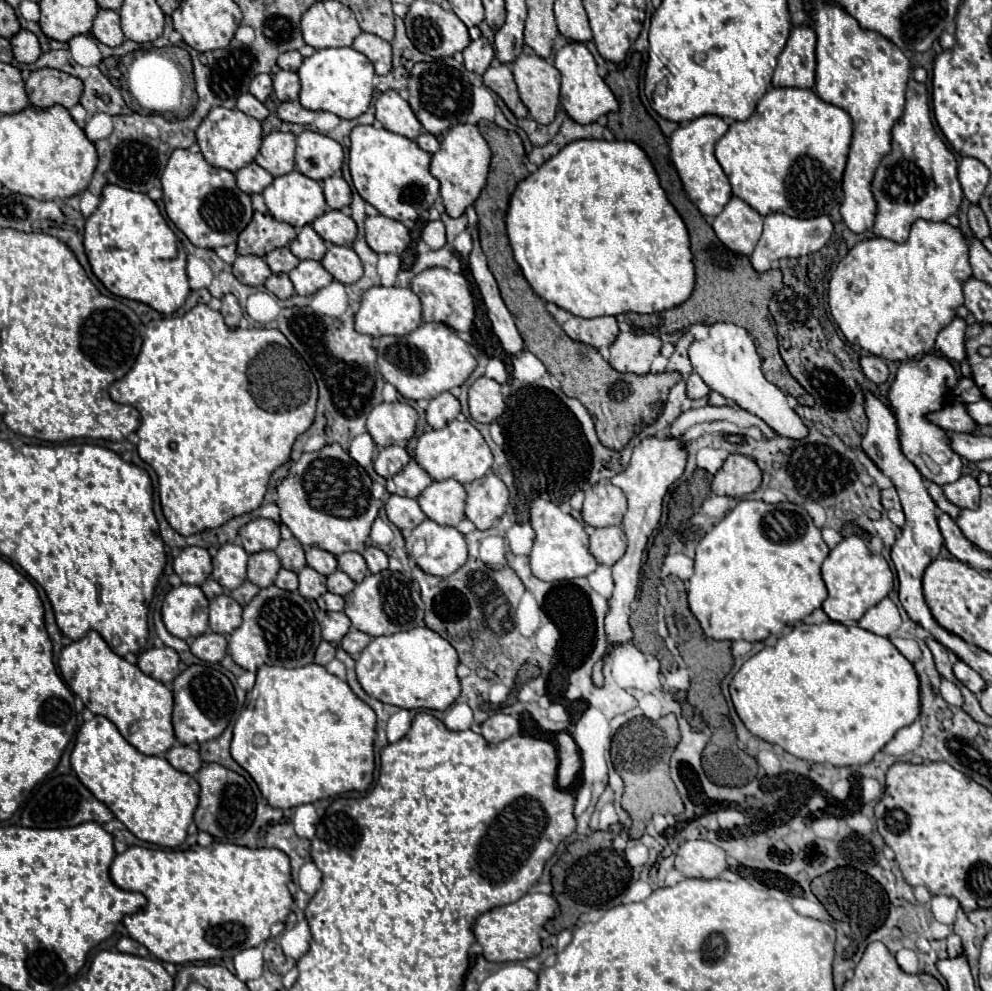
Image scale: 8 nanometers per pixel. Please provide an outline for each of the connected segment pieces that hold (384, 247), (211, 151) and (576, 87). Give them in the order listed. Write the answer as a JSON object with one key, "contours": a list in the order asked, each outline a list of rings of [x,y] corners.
{"contours":[[[[378,214],[365,219],[365,241],[375,253],[397,253],[401,255],[411,237],[403,223]]],[[[213,107],[207,117],[201,121],[201,125],[195,131],[199,149],[205,157],[205,161],[213,167],[227,169],[231,173],[239,171],[241,167],[249,165],[261,147],[261,123],[239,109],[225,109],[225,107]]],[[[569,43],[563,49],[559,49],[555,55],[555,67],[561,73],[561,105],[573,121],[587,125],[597,121],[601,115],[607,115],[619,109],[615,95],[599,77],[597,63],[593,65],[593,55],[583,43]]]]}

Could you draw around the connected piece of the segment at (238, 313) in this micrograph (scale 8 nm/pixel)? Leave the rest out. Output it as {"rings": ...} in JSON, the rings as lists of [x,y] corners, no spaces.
{"rings":[[[229,293],[229,295],[225,295],[223,299],[221,299],[221,315],[223,315],[223,319],[225,319],[225,323],[229,325],[229,327],[239,327],[239,321],[241,321],[241,317],[243,317],[243,311],[241,311],[241,307],[239,307],[239,303],[237,303],[237,299]]]}

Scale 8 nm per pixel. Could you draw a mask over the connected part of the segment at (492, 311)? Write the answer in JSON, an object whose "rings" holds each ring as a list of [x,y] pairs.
{"rings":[[[477,233],[473,235],[473,251],[469,255],[469,267],[471,267],[471,273],[481,289],[481,295],[483,295],[483,301],[487,305],[487,315],[491,319],[491,327],[493,327],[493,333],[499,337],[503,349],[509,353],[509,355],[519,355],[523,349],[525,349],[525,343],[515,327],[515,321],[513,321],[513,315],[507,311],[501,295],[499,295],[499,289],[497,289],[497,283],[487,267],[487,261],[485,261],[485,255],[479,247],[479,237]]]}

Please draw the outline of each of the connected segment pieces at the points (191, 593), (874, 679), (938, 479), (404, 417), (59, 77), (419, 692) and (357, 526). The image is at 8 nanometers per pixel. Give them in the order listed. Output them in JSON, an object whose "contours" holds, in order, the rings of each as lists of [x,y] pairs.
{"contours":[[[[181,585],[171,589],[163,601],[161,615],[167,631],[183,641],[209,631],[209,601],[197,585]]],[[[815,609],[803,621],[821,625],[797,623],[777,645],[753,655],[733,675],[729,693],[735,711],[755,737],[779,745],[799,759],[837,767],[869,763],[893,739],[897,729],[911,725],[919,715],[919,679],[915,669],[887,637],[831,621],[823,609]]],[[[925,355],[921,361],[903,363],[895,375],[895,381],[889,389],[889,401],[895,409],[897,425],[901,429],[901,449],[903,455],[919,469],[919,473],[937,485],[953,483],[961,477],[961,457],[949,449],[949,437],[945,431],[925,419],[929,411],[941,409],[953,387],[957,385],[957,373],[947,359]]],[[[401,401],[381,403],[367,417],[367,431],[379,447],[405,443],[413,437],[417,411]]],[[[37,69],[25,81],[25,91],[33,107],[47,109],[53,105],[63,105],[65,109],[71,109],[79,103],[83,85],[77,77],[63,71]]],[[[415,627],[411,631],[401,631],[389,637],[375,637],[371,643],[359,653],[355,671],[357,681],[361,683],[363,691],[381,703],[389,703],[401,709],[435,709],[445,711],[457,697],[459,697],[459,677],[455,673],[457,669],[457,653],[451,647],[449,641],[445,641],[441,635],[427,627]]],[[[325,445],[321,451],[303,453],[297,463],[291,463],[287,477],[277,485],[277,507],[281,523],[289,527],[303,547],[319,547],[331,555],[347,551],[363,553],[369,539],[369,529],[383,505],[371,495],[371,479],[349,453],[337,445]]]]}

